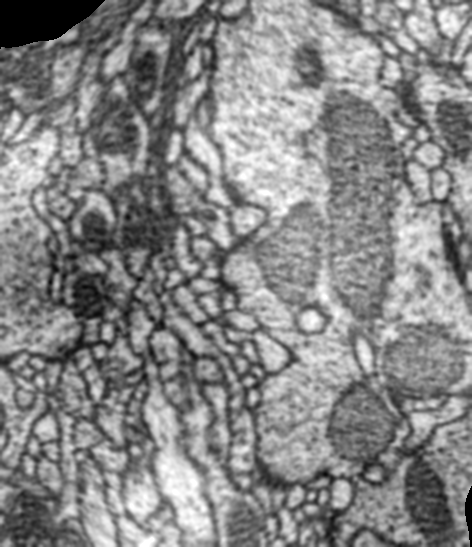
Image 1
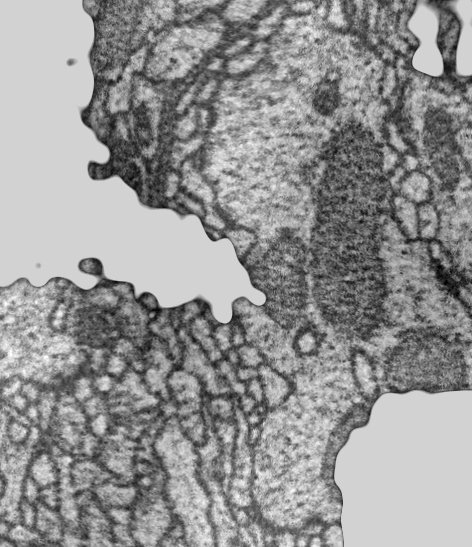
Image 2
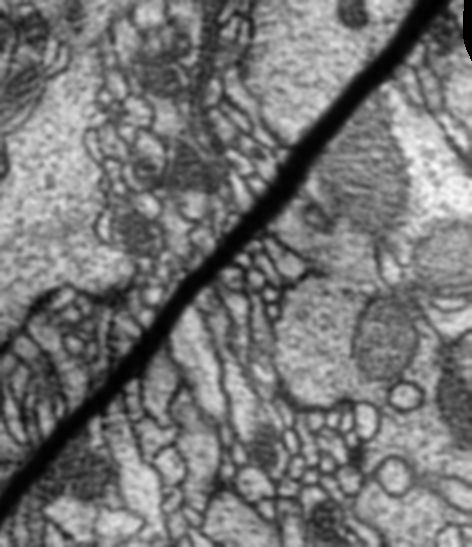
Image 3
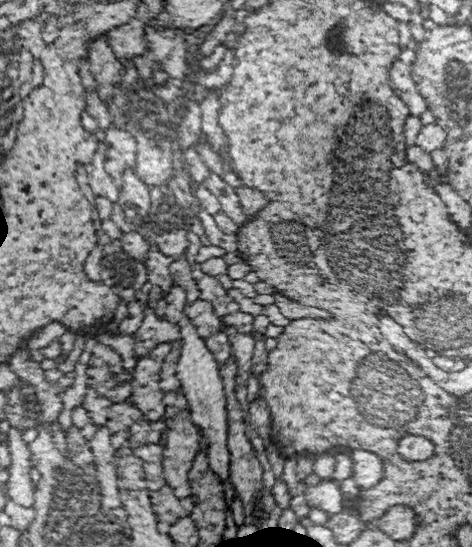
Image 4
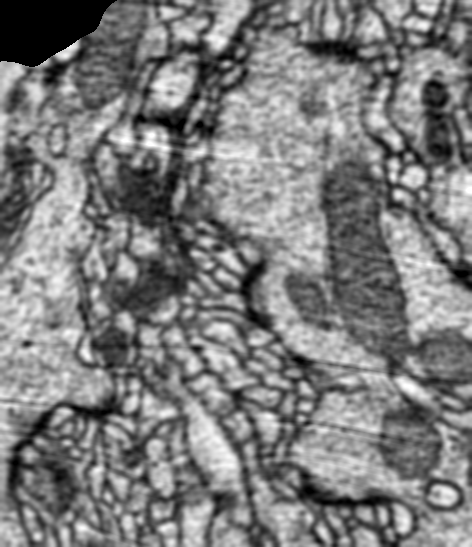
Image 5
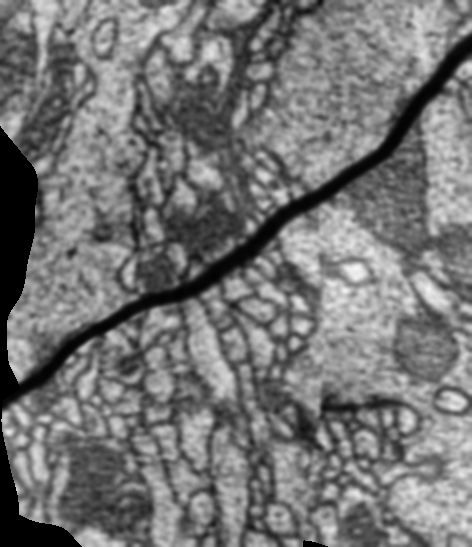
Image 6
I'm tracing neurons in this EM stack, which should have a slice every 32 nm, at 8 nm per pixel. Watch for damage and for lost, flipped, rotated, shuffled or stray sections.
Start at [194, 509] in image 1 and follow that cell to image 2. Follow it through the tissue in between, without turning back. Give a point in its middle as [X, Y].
[190, 501]

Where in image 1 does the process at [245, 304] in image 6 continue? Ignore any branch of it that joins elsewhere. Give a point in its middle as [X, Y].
[205, 371]

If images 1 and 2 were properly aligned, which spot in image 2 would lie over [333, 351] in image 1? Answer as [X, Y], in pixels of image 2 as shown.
[329, 371]

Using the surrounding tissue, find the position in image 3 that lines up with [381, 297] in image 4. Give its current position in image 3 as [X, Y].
[383, 236]

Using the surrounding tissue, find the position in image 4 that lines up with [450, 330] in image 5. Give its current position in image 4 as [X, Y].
[455, 295]

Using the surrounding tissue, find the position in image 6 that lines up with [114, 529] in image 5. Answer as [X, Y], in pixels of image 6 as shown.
[100, 428]

